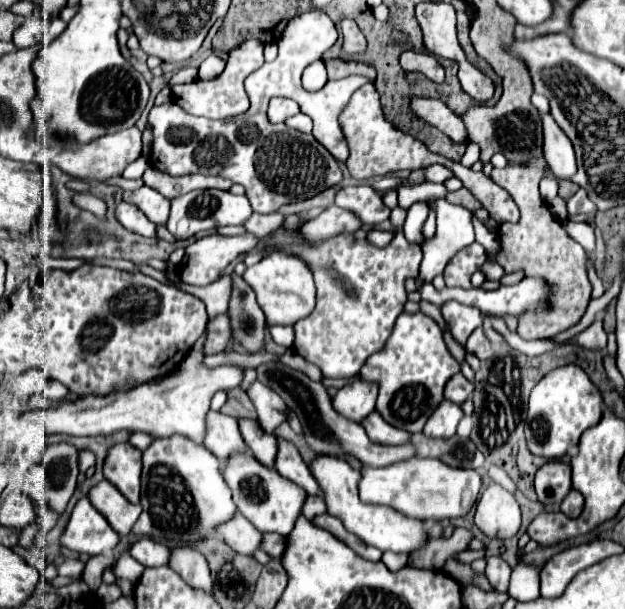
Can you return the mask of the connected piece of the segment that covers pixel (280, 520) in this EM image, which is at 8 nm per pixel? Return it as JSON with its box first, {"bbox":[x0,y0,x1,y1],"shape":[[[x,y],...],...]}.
{"bbox":[223,453,307,537],"shape":[[[251,453],[231,457],[223,469],[223,477],[227,485],[231,485],[233,501],[239,513],[247,517],[261,533],[279,533],[287,537],[293,531],[307,499],[307,493],[303,493],[299,485],[281,477],[275,469],[265,469]]]}

